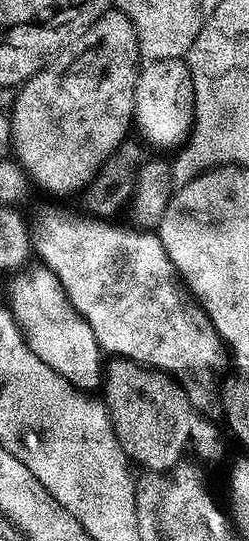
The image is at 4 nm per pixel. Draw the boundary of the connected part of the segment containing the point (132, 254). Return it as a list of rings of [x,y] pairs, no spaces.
[[[59,214],[41,215],[33,222],[34,253],[61,280],[61,288],[65,288],[73,308],[93,328],[100,350],[171,375],[199,411],[213,413],[221,404],[221,381],[229,364],[229,351],[207,313],[183,285],[173,260],[169,260],[169,252],[165,252],[165,244],[161,244],[158,233],[147,228],[125,230],[121,226],[109,226],[105,220],[91,221],[95,222],[70,222]]]

